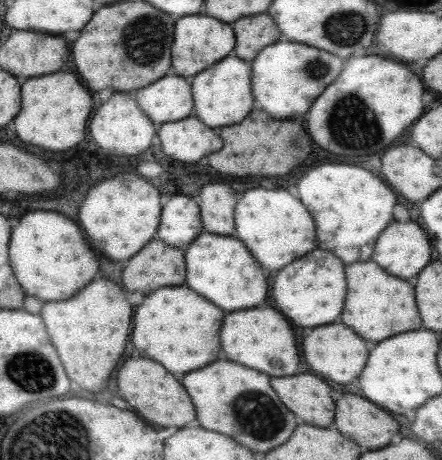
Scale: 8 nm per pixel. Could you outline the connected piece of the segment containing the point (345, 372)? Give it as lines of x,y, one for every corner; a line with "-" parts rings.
330,324
330,326
312,328
312,332
302,342
302,356
316,374
338,384
348,384
362,372
366,364
368,348
366,348
366,342
360,336
356,336
348,326

